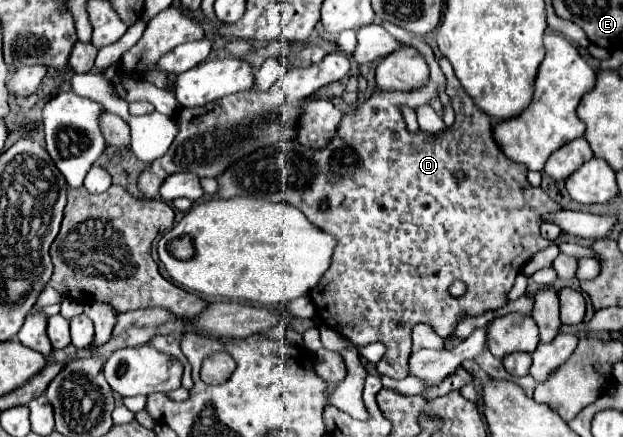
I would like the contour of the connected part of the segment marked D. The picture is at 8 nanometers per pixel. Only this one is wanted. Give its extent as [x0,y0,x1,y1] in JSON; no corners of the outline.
[218,20,562,380]

